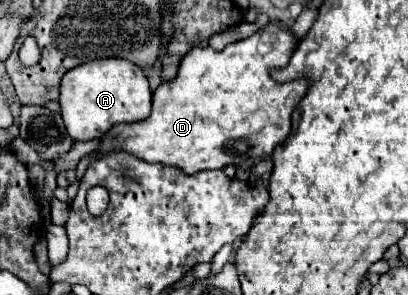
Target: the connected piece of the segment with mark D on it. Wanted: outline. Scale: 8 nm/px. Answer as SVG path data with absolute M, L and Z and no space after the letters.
M270 22L266 28L254 32L250 38L228 44L222 52L206 46L192 48L176 74L174 80L164 82L154 92L154 108L146 120L132 124L116 124L102 138L102 152L126 150L146 162L160 162L168 166L182 168L186 174L194 174L198 170L216 170L226 164L238 164L246 158L266 158L274 152L278 144L286 140L290 134L290 118L294 108L306 96L310 88L308 78L296 78L292 82L276 82L270 76L272 68L282 68L288 64L288 58L296 50L296 36L290 28L274 26Z

